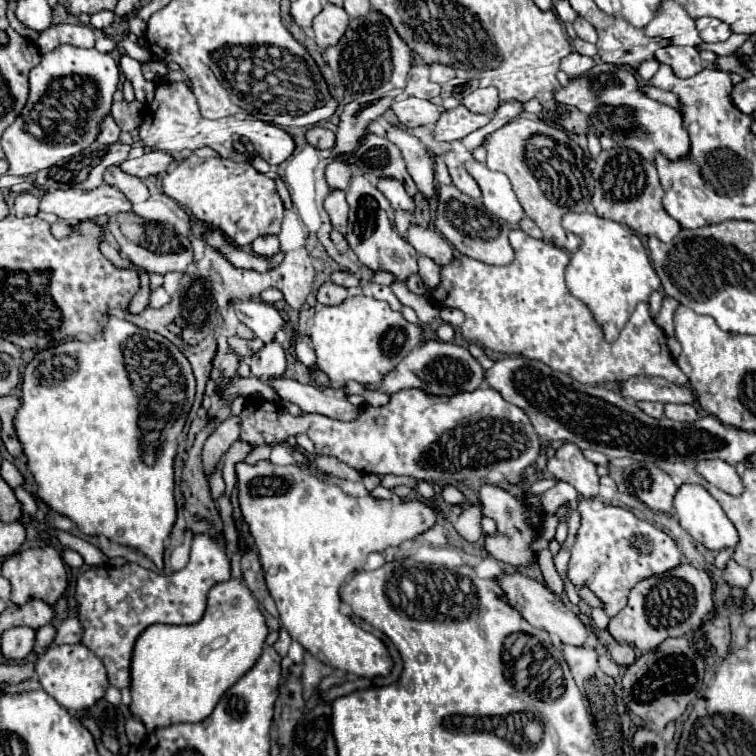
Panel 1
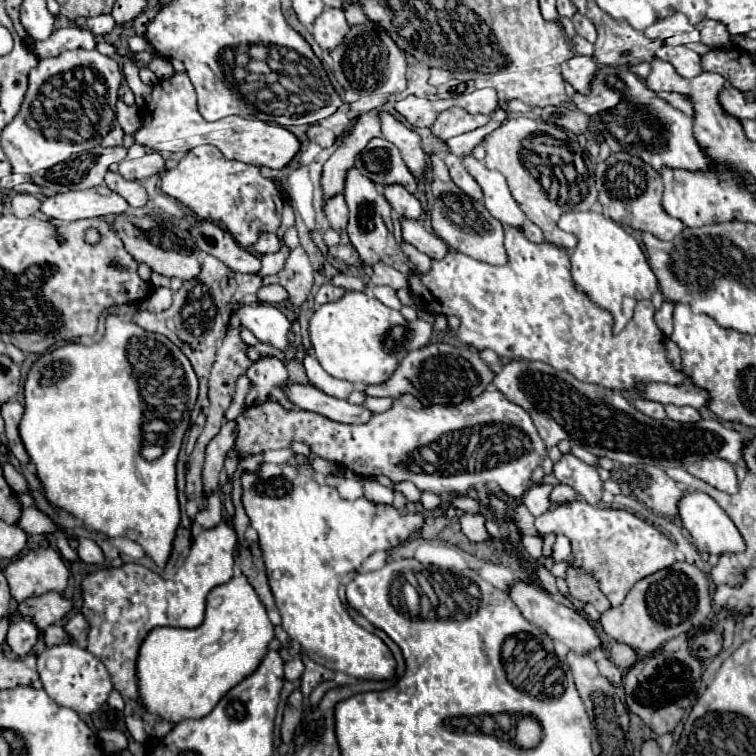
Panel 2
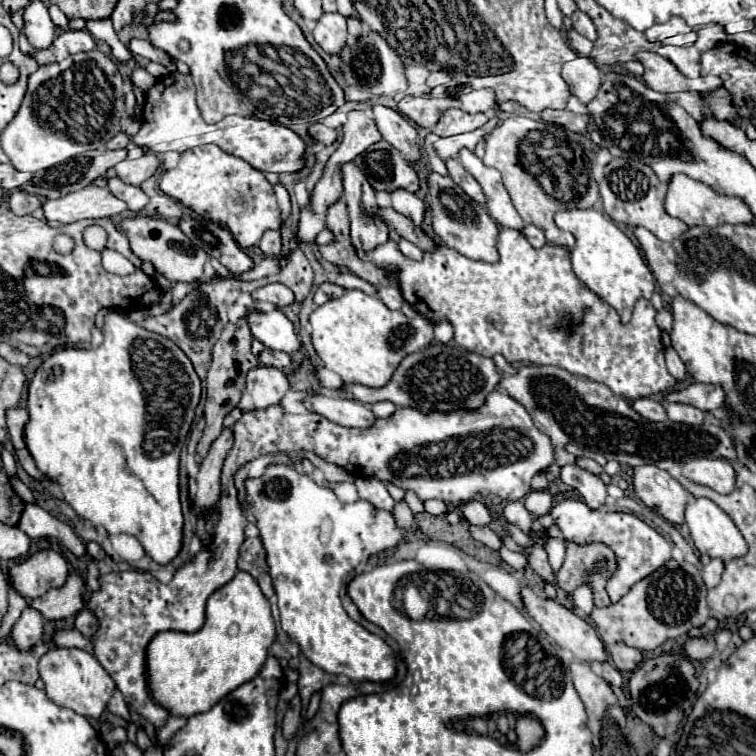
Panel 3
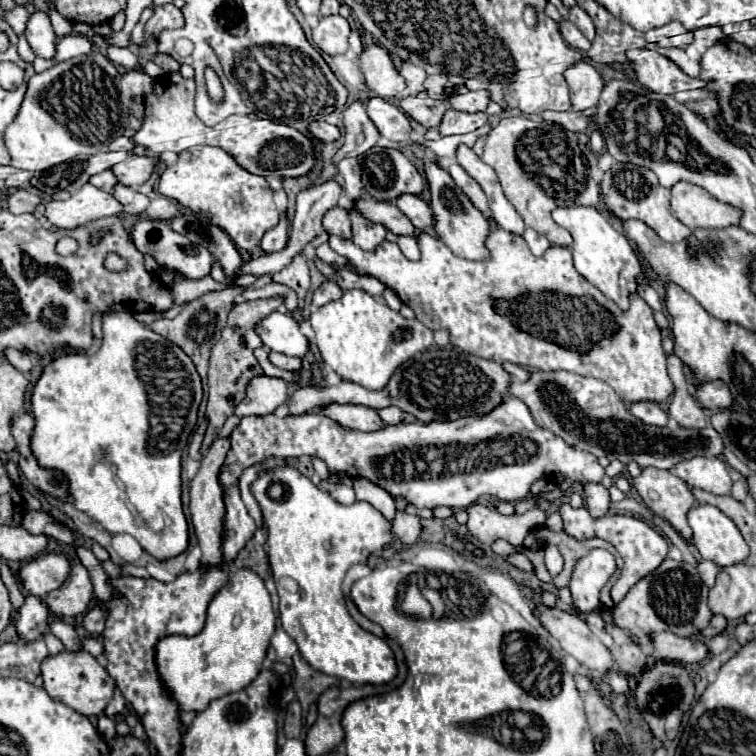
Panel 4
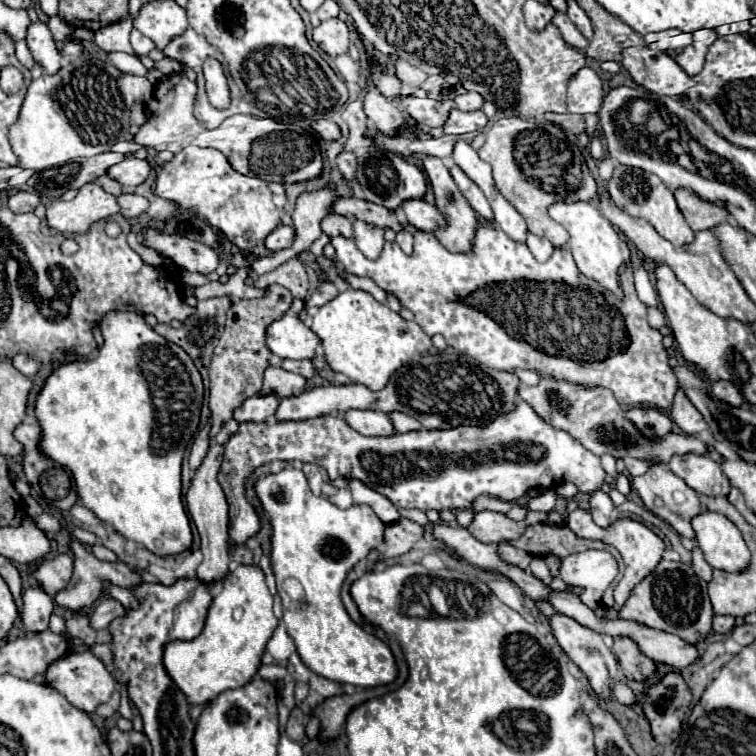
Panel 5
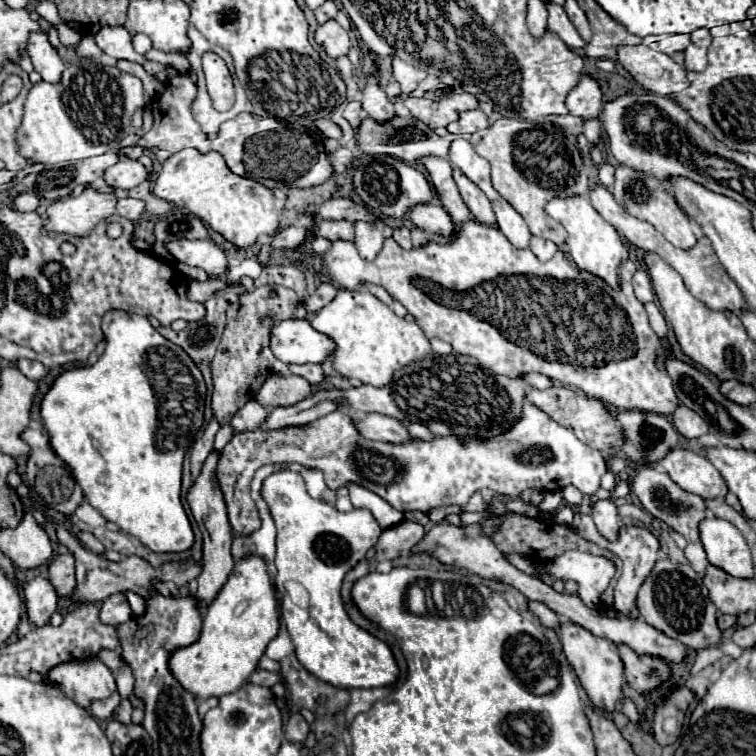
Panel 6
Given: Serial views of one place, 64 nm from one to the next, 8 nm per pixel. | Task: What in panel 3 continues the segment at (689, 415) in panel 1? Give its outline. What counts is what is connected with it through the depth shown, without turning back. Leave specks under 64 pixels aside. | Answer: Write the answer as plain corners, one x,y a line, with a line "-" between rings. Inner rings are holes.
668,402
664,404
666,414
670,420
680,422
680,424
688,424
688,426
700,426
706,418
706,414
698,408
694,408
692,404
682,404
682,402

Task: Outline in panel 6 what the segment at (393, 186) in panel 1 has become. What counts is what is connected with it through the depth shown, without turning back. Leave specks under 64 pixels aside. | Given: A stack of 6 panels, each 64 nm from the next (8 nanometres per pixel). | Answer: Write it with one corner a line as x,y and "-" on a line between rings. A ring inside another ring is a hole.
420,204
420,208
412,208
410,220
414,222
414,226
418,226
426,232
432,232
432,234
440,234
444,238
456,234
456,226
454,226
450,214
442,206

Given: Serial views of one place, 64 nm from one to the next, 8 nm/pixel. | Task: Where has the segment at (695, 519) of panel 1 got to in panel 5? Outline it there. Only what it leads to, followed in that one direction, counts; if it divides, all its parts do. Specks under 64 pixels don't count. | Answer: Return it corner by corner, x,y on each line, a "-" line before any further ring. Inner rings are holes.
702,512
692,520
698,546
712,568
724,572
744,572
750,566
750,550
740,530
718,512

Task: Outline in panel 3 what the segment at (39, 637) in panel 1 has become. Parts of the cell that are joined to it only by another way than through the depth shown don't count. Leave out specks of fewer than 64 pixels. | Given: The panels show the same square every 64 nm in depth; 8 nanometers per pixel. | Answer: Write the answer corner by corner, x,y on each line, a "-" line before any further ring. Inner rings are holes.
58,628
56,632
54,632
54,640
56,640
56,644
58,646
64,646
64,648
86,648
86,650
90,650
90,640
88,638
84,638
78,630
66,630
66,628

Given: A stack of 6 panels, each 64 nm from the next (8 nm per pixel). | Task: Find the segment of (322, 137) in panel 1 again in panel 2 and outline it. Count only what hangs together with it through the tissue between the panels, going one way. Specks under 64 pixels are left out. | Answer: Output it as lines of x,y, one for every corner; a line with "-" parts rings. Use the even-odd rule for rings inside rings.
312,124
310,128
308,128
308,138
310,140
314,140
314,142
318,142
322,148
328,148
328,146
332,146
334,142
336,142
336,134
332,132
332,130
328,130
328,128
324,128
324,126
320,126
320,124

